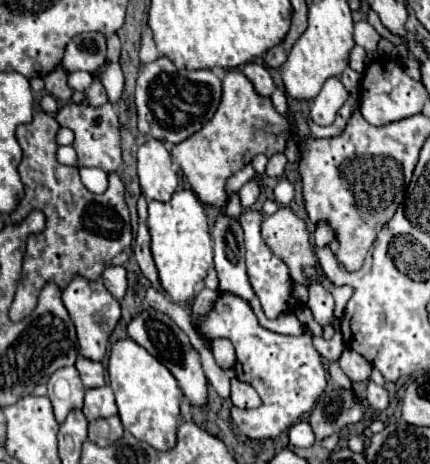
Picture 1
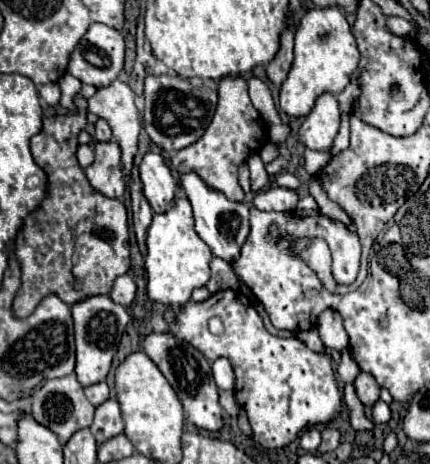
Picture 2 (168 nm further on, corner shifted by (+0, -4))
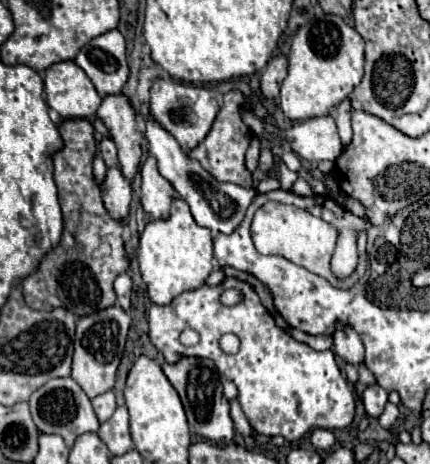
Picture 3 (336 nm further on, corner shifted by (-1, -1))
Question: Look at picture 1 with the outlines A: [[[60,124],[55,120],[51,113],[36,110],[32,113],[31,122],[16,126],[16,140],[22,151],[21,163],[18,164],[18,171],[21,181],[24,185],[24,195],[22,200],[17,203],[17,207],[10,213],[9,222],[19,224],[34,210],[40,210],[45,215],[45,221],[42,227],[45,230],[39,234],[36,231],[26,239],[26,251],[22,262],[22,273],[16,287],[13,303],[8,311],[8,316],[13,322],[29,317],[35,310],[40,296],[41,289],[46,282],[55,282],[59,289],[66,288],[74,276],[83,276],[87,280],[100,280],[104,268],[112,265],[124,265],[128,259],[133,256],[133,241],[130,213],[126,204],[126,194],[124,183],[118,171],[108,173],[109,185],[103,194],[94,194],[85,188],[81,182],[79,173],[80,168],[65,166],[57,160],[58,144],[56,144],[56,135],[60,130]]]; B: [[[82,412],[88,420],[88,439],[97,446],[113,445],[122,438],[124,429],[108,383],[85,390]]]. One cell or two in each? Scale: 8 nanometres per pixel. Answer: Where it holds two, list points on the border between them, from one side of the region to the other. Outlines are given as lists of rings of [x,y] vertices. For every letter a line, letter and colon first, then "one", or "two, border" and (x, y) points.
A: one
B: two, border (117, 414), (102, 417), (88, 421)

